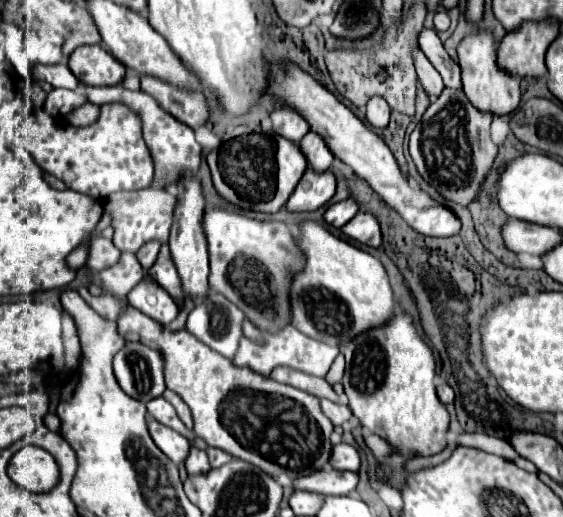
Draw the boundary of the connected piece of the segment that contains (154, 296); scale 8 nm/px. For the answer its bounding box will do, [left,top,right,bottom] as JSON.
[126,280,178,324]

